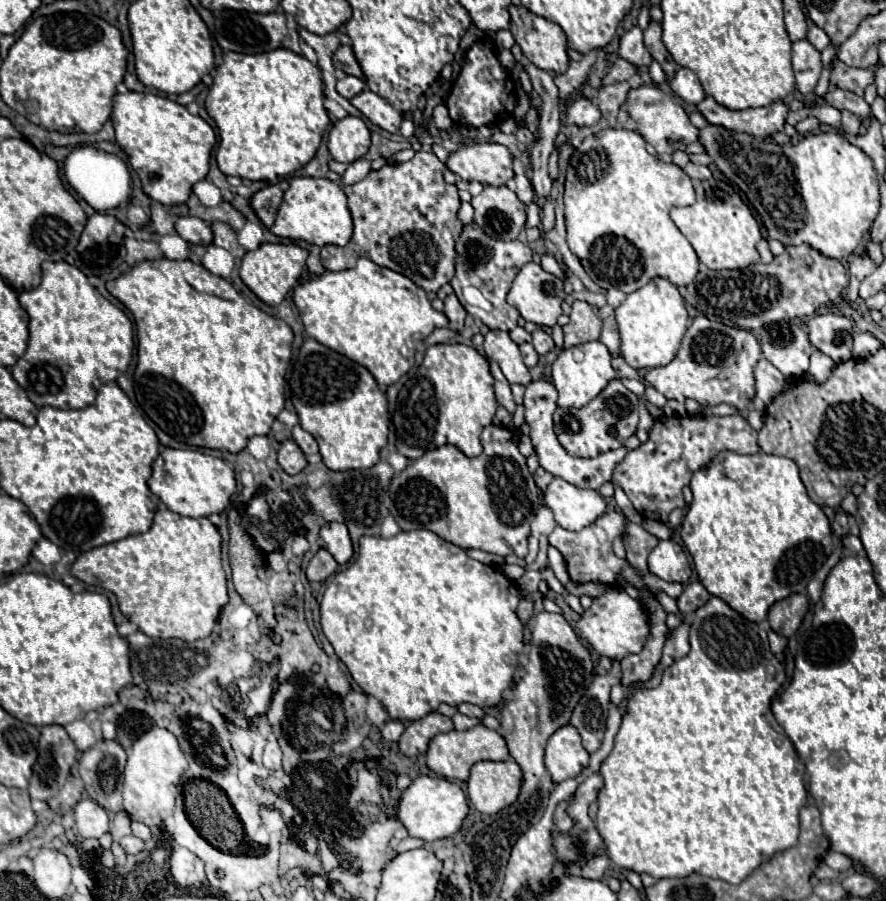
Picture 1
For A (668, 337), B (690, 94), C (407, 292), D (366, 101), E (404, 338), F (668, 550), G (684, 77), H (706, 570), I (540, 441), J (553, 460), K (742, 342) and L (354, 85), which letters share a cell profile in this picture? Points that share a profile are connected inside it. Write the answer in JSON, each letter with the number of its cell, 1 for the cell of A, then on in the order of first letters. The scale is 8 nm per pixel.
{"A":1,"B":2,"C":3,"D":4,"E":3,"F":5,"G":2,"H":6,"I":7,"J":7,"K":8,"L":9}

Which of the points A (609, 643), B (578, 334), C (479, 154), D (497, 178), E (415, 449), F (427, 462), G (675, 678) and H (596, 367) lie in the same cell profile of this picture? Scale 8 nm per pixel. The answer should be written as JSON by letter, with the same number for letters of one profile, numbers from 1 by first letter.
{"A":1,"B":2,"C":3,"D":3,"E":4,"F":5,"G":6,"H":7}

